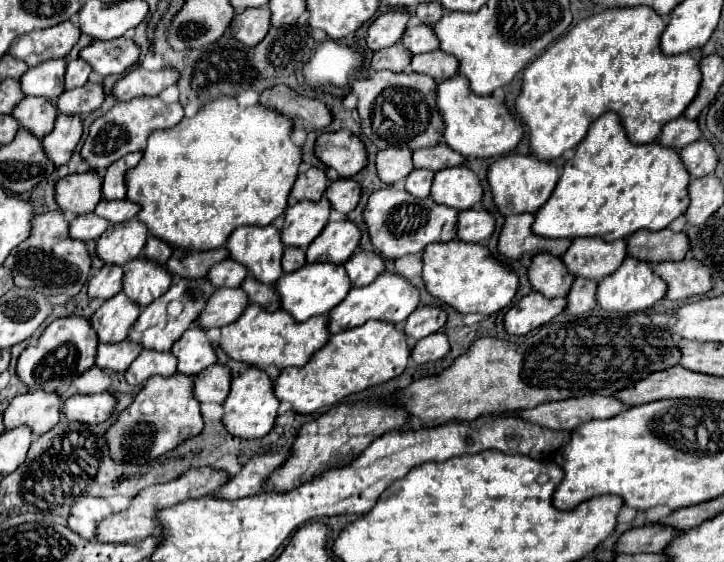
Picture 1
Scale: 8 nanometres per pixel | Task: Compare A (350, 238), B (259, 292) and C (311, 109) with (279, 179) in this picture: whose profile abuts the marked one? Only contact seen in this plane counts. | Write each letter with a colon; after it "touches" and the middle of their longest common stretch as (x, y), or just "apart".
A: apart
B: apart
C: touches (279, 111)

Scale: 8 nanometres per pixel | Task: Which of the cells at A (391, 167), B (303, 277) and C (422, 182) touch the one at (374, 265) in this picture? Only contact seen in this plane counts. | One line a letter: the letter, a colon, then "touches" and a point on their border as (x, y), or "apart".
A: apart
B: touches (347, 275)
C: apart

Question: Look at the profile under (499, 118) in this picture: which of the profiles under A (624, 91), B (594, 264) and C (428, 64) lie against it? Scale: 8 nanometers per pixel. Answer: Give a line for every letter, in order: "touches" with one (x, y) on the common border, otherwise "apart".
A: touches (519, 119)
B: apart
C: touches (448, 78)

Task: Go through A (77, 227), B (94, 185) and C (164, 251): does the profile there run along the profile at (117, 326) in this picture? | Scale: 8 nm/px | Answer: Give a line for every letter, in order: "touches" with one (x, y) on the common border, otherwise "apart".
A: apart
B: apart
C: apart

